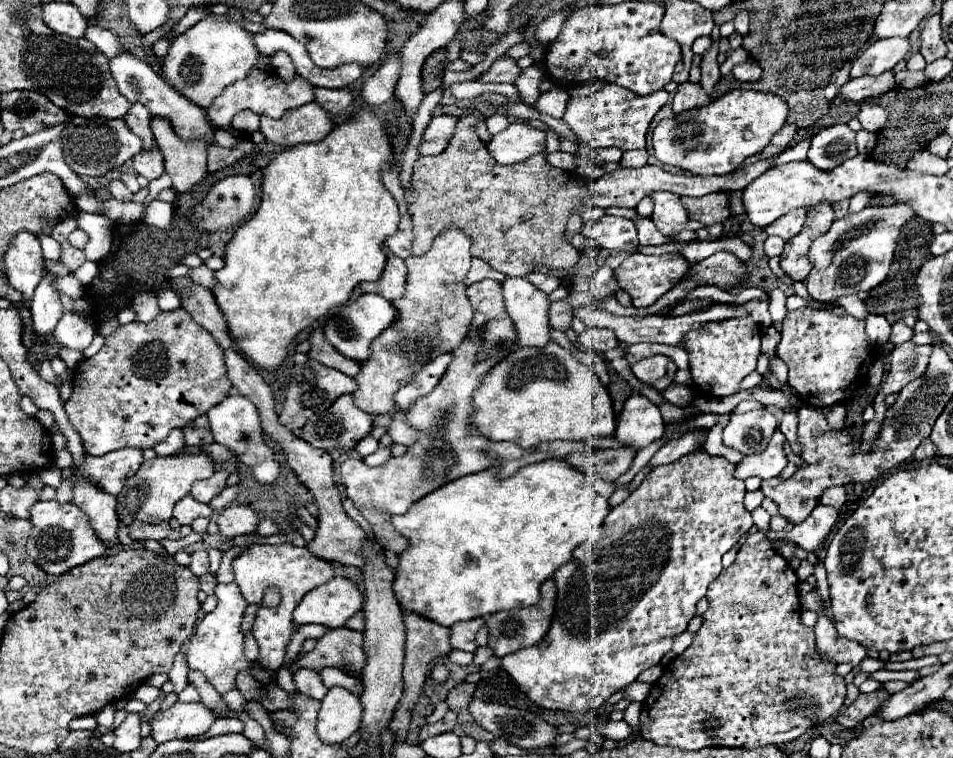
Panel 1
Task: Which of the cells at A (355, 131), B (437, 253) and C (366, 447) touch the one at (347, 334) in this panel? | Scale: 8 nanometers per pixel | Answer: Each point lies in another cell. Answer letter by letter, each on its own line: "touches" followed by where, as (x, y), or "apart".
A: touches (340, 307)
B: touches (382, 332)
C: apart

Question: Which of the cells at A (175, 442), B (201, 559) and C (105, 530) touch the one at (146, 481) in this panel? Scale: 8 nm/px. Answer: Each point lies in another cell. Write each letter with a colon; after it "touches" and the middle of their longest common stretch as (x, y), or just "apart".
A: touches (166, 455)
B: apart
C: touches (115, 509)

